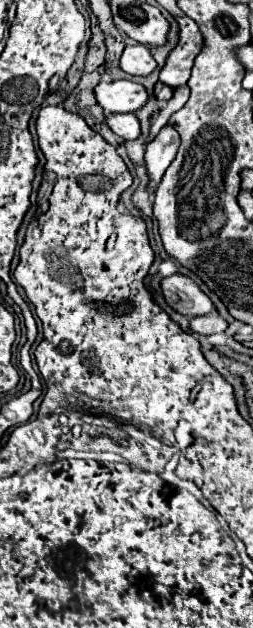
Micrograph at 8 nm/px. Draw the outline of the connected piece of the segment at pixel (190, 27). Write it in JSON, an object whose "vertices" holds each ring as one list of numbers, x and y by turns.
{"vertices":[[176,18,180,24,180,42,170,52,166,66,160,70,160,82,164,82,170,88,178,88,186,84,194,58,204,46,202,34,192,18]]}

